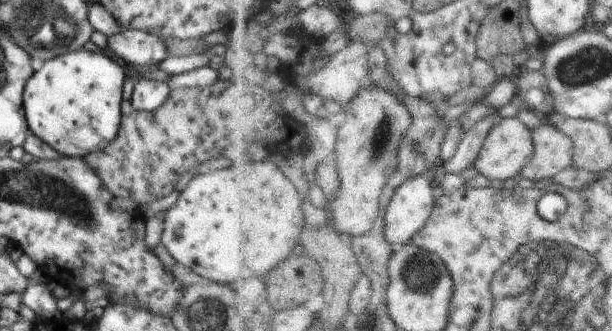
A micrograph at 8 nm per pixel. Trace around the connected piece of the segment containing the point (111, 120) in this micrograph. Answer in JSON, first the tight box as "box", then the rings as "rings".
{"box":[23,48,126,158],"rings":[[[85,48],[45,61],[23,89],[23,106],[30,133],[61,156],[83,158],[105,148],[121,126],[122,87],[126,66],[114,56]]]}

